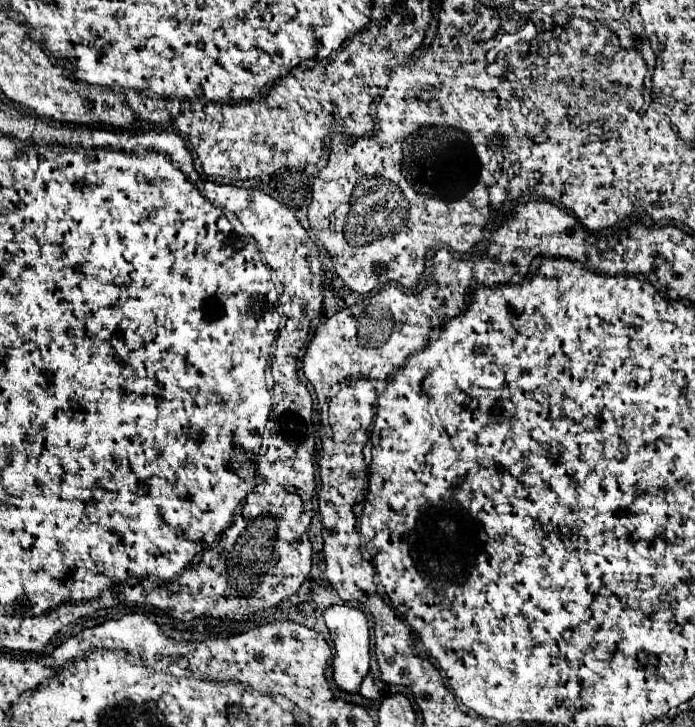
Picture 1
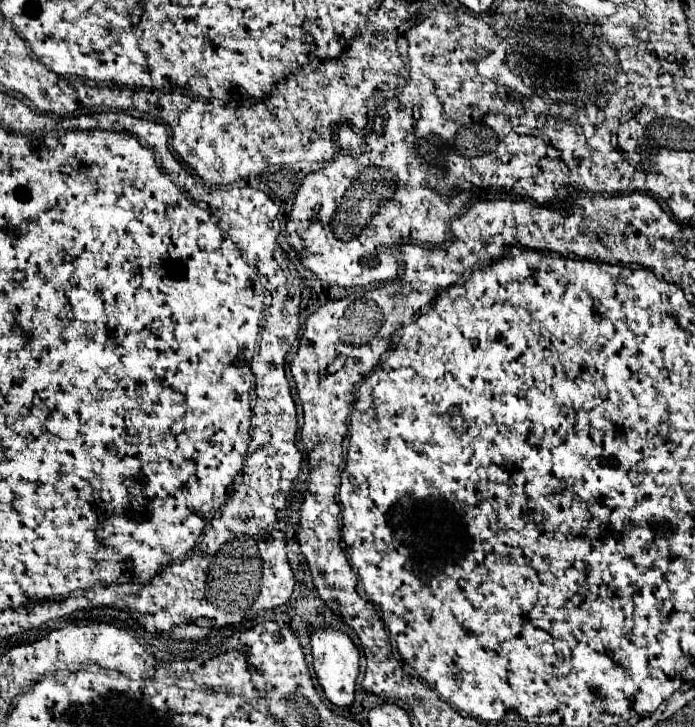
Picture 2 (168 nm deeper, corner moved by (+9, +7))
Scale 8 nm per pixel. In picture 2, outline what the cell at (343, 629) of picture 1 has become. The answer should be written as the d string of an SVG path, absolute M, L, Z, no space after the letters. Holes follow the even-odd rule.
M318 627L310 635L312 641L312 655L314 655L314 671L316 677L326 693L326 697L338 707L350 707L354 701L356 677L360 673L360 655L354 641L334 627Z

